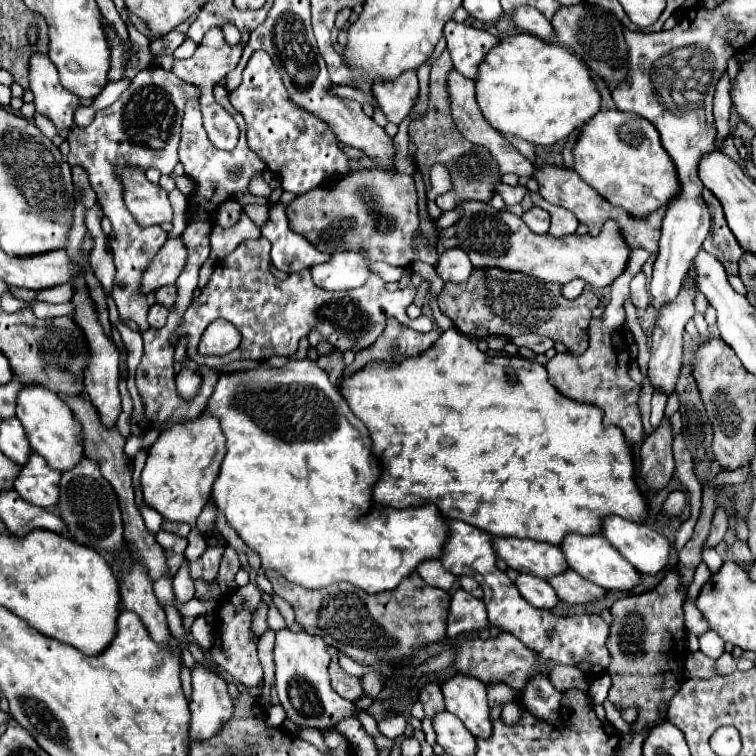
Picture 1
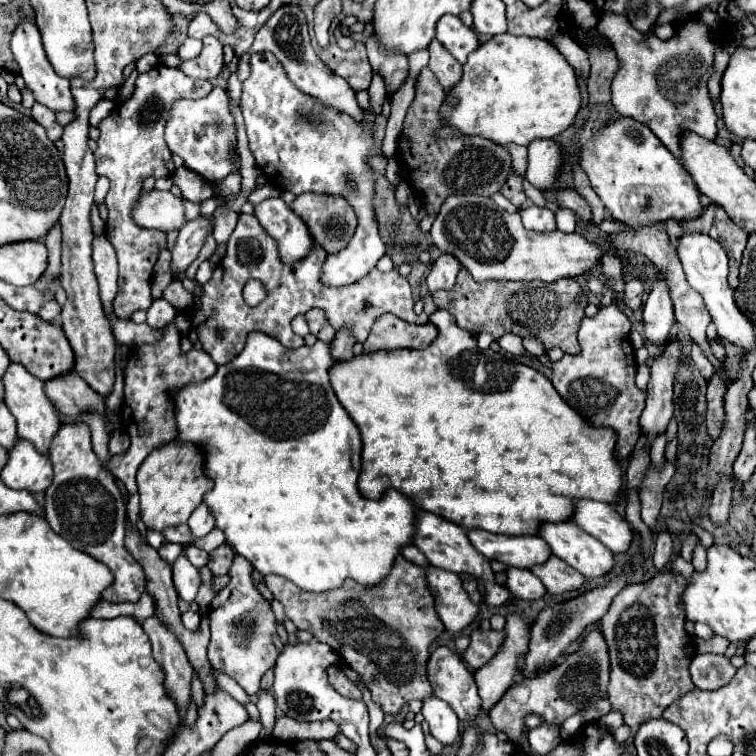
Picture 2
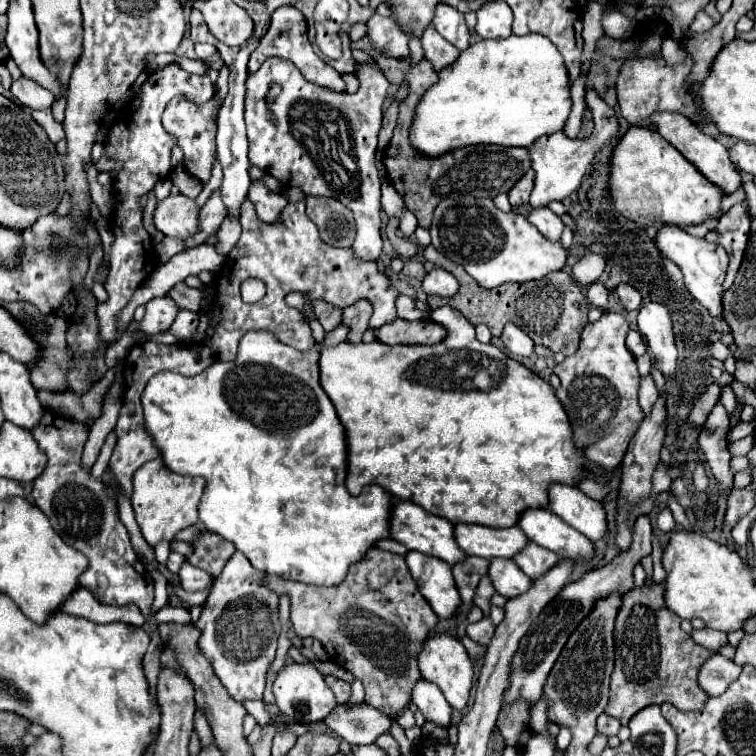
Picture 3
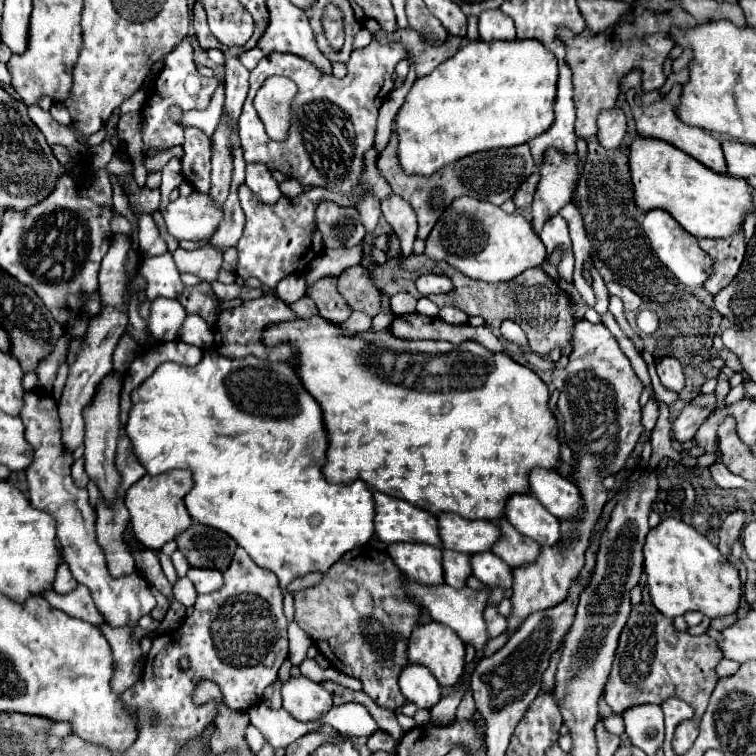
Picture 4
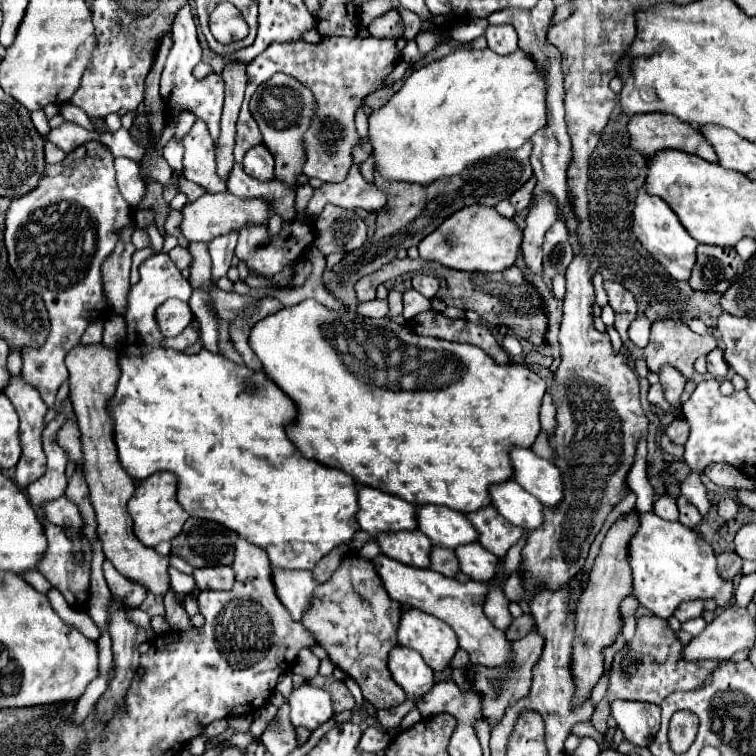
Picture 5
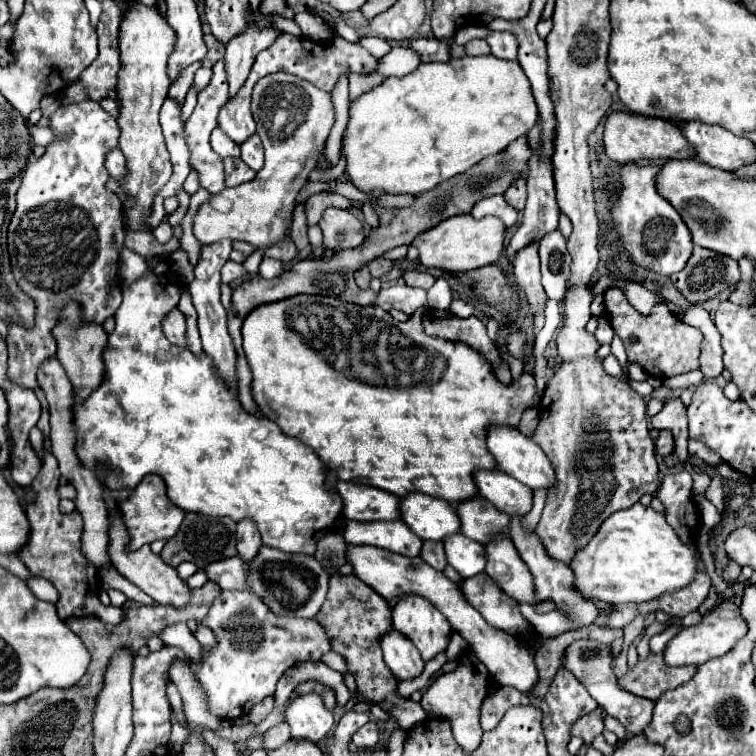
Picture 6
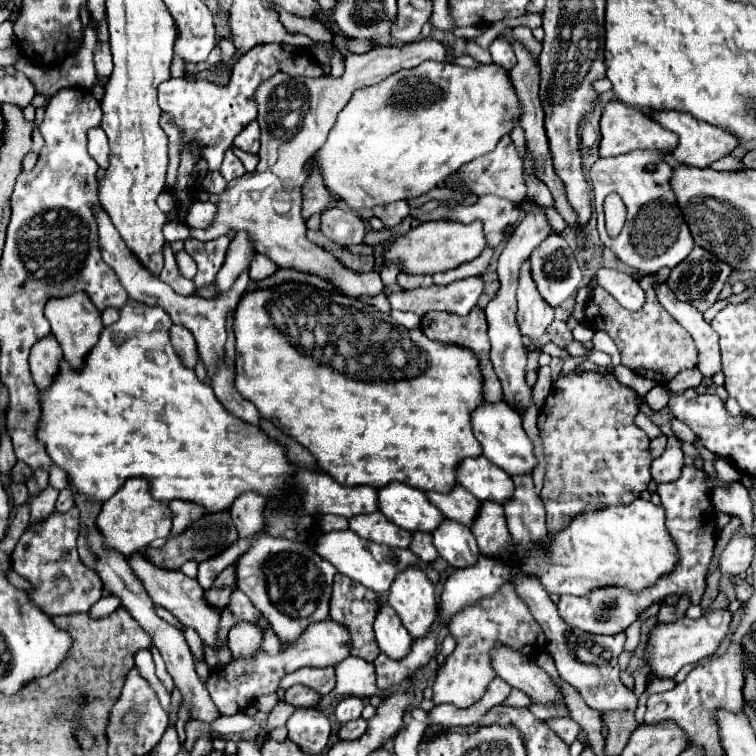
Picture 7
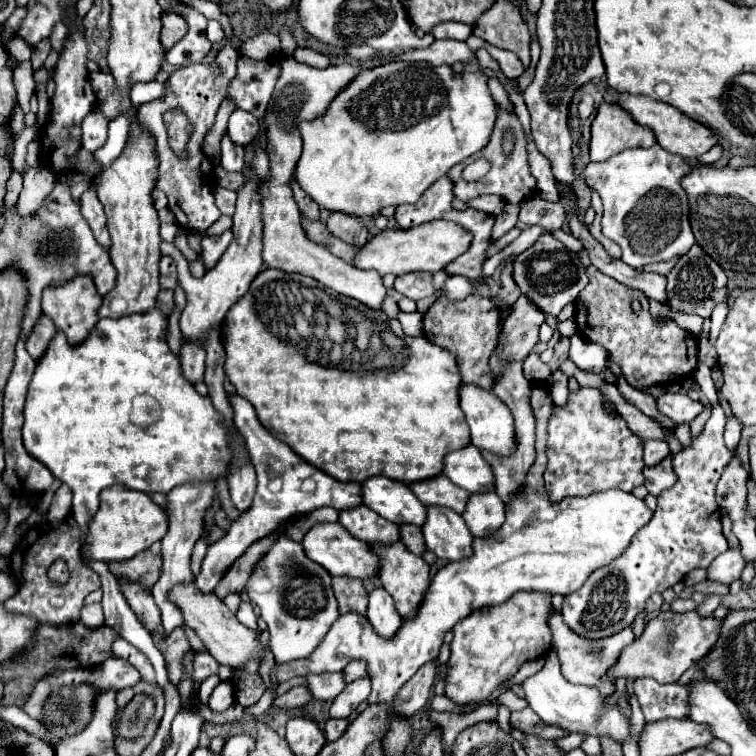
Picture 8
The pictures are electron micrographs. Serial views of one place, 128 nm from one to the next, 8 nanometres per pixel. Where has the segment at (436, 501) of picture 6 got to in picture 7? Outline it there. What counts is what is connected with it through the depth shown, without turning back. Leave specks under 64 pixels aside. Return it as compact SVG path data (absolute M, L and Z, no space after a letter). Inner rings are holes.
M390 482L378 488L378 510L396 526L404 530L432 532L442 516L424 500L424 492L408 484Z

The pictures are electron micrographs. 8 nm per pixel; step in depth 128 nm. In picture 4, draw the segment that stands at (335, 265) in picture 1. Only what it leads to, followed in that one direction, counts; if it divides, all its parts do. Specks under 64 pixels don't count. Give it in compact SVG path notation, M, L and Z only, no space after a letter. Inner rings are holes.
M372 40L368 46L352 50L350 60L346 62L348 74L344 78L324 74L318 66L296 54L272 52L264 56L264 60L260 60L250 72L250 92L238 120L244 160L264 162L272 170L280 170L282 174L298 180L302 186L312 184L342 194L350 192L362 172L364 152L374 146L378 108L394 88L392 72L404 56L406 50L400 42L384 44L380 40ZM274 74L286 76L298 84L298 106L294 106L292 128L286 142L274 142L266 136L264 124L252 106L262 82ZM362 196L358 198L358 204L356 204L356 210L360 212L360 220L364 222L366 230L372 232L378 224L378 218L380 218L380 202L374 198L374 196Z

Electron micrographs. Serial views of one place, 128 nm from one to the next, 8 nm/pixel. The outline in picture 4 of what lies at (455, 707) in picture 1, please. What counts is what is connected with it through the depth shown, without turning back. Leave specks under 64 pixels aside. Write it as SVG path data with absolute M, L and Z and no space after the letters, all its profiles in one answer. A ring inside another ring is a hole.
M418 624L408 640L408 660L428 666L440 686L450 688L464 676L464 642L444 624Z

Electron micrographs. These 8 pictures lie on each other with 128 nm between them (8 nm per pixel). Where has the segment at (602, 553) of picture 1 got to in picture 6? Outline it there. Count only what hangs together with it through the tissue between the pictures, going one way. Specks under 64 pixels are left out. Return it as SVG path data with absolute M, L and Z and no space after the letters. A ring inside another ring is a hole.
M476 470L474 484L478 494L496 504L500 512L528 514L532 508L532 490L516 478L498 470Z

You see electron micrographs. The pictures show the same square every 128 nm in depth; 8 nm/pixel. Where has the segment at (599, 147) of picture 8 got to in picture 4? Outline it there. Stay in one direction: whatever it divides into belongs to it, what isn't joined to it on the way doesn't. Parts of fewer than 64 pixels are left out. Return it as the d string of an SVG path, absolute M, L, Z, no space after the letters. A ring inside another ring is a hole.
M675 84L669 91L668 96L664 99L664 102L656 102L650 104L650 106L638 106L638 104L634 102L636 90L629 89L625 93L626 100L632 108L638 136L642 136L642 138L664 140L664 142L668 142L668 144L672 144L672 146L684 150L686 154L694 156L698 162L702 162L704 166L712 168L714 172L726 174L726 162L724 162L724 156L722 156L722 150L720 150L720 142L718 142L714 136L710 136L706 130L696 128L696 126L688 126L688 124L684 124L682 120L676 120L674 108L676 107L676 104L678 104L681 90L682 86L680 84Z

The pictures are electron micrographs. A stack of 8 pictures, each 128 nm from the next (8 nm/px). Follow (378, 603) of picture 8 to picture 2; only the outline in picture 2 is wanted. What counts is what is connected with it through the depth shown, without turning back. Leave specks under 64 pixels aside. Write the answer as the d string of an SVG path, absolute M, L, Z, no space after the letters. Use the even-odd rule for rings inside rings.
M434 694L422 700L422 716L430 728L430 734L450 746L458 742L460 736L460 720L456 716L456 712L452 712L452 708L448 708L448 704L440 698L436 698Z

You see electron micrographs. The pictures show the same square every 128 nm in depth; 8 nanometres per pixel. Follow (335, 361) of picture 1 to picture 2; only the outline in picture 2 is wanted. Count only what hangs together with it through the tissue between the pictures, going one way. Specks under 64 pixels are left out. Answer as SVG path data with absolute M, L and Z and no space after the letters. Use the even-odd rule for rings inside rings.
M342 328L336 332L336 338L332 342L332 358L334 360L350 360L354 356L354 344L356 338L350 328Z

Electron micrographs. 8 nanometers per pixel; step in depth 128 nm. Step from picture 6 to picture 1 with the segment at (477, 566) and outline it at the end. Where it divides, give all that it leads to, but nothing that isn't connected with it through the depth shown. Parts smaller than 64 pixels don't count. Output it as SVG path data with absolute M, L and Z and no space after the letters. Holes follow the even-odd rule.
M518 574L516 588L536 608L546 608L548 610L558 602L554 588L546 580L536 578L532 574Z

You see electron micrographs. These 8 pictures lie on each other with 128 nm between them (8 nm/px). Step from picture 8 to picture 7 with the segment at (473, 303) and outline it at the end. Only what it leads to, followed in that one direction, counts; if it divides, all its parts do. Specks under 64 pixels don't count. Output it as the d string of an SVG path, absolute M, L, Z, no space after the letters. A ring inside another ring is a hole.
M474 306L470 310L470 314L466 314L466 316L456 316L456 314L448 314L448 312L428 312L428 314L422 316L420 328L430 340L438 340L438 342L444 342L444 344L456 344L456 346L470 348L474 352L474 356L478 358L478 366L480 366L480 372L482 372L484 400L488 400L488 402L500 402L502 400L500 382L496 380L496 374L492 370L492 362L490 362L490 356L488 356L488 348L490 348L488 322L486 322L486 314L484 314L484 310L480 306Z

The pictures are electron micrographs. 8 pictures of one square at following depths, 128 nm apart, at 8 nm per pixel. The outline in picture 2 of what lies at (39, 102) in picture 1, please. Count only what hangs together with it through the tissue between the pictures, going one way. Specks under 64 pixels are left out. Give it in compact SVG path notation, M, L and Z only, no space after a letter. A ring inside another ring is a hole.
M22 18L16 26L16 30L12 32L12 40L10 40L10 48L14 54L14 60L20 66L20 76L24 78L26 86L34 92L36 102L48 106L50 110L72 110L74 108L74 100L70 94L70 80L62 78L54 72L54 68L50 66L44 48L42 48L42 40L40 40L40 32L34 24L32 18ZM102 99L90 112L90 125L97 127L102 119L107 117L116 108L113 100Z

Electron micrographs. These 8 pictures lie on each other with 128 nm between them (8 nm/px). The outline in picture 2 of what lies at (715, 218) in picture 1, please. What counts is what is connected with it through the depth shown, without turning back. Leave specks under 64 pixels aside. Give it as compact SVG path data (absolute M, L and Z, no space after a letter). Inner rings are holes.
M718 208L716 210L716 222L714 222L716 230L718 230L718 240L720 244L726 248L728 258L730 258L730 274L728 274L728 284L732 288L738 286L738 266L740 266L740 258L742 252L746 248L746 240L748 240L748 232L744 228L740 228L738 224L734 224L730 220L730 216Z

